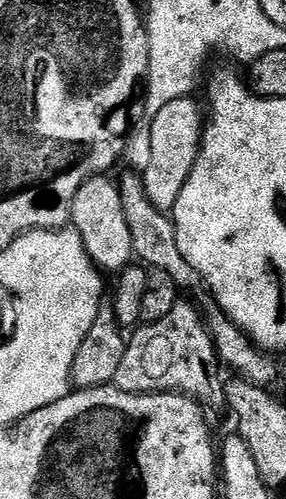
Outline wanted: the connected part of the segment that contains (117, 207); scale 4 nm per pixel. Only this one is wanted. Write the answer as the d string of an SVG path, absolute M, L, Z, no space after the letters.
M97 176L86 180L74 196L71 225L81 234L82 244L94 266L101 271L119 272L133 261L130 224L126 224L126 212L122 212L119 185L111 177Z

